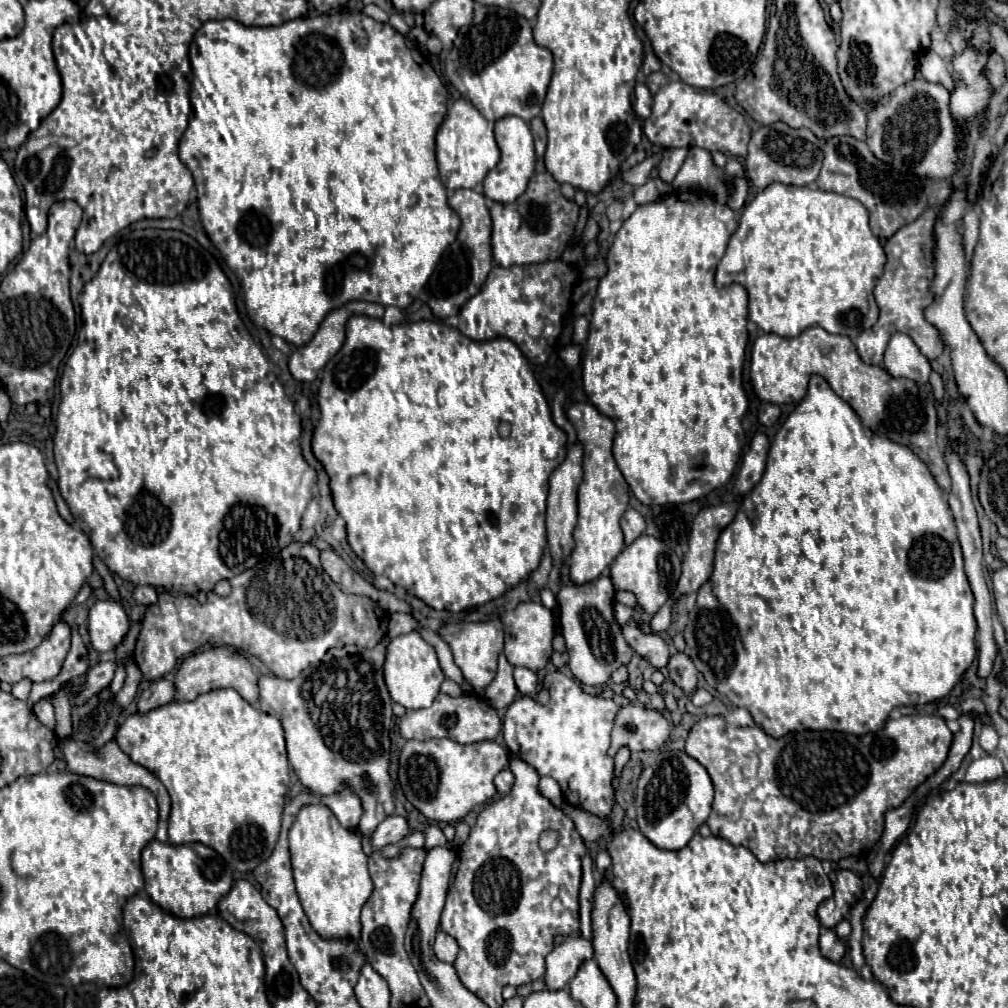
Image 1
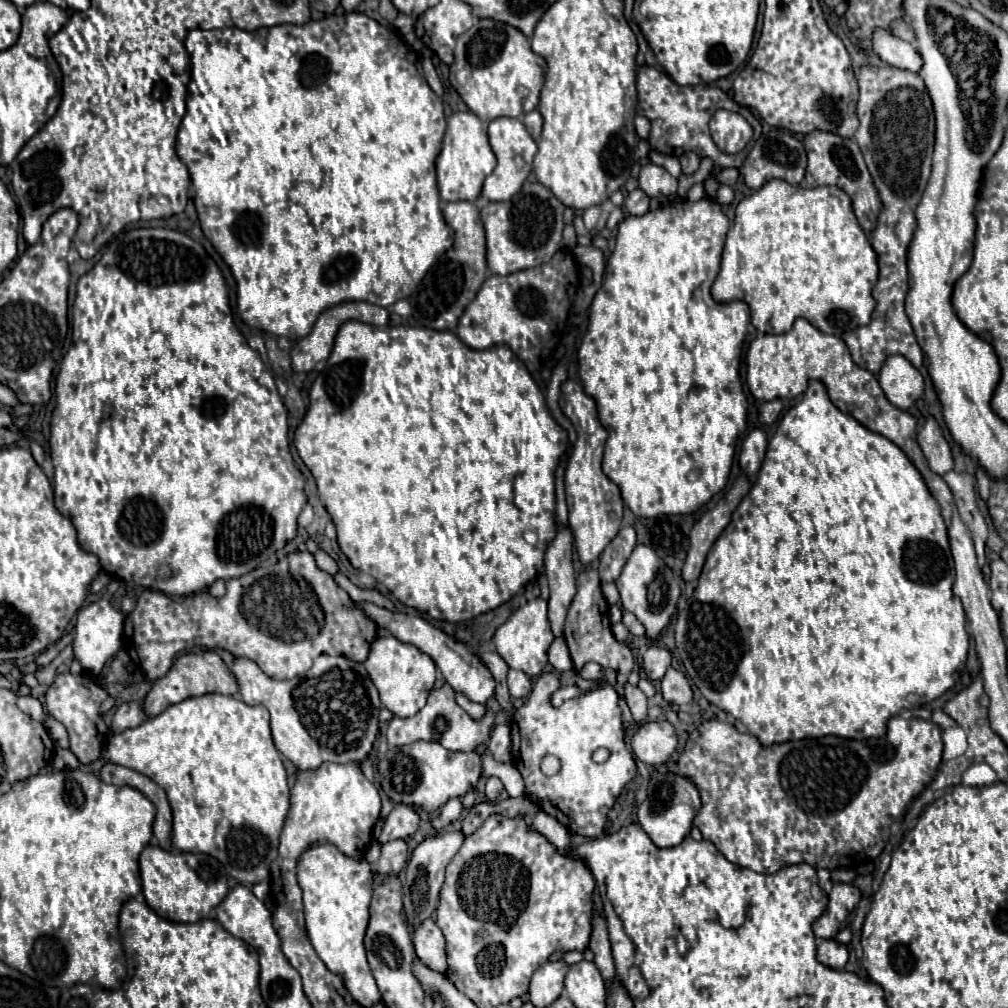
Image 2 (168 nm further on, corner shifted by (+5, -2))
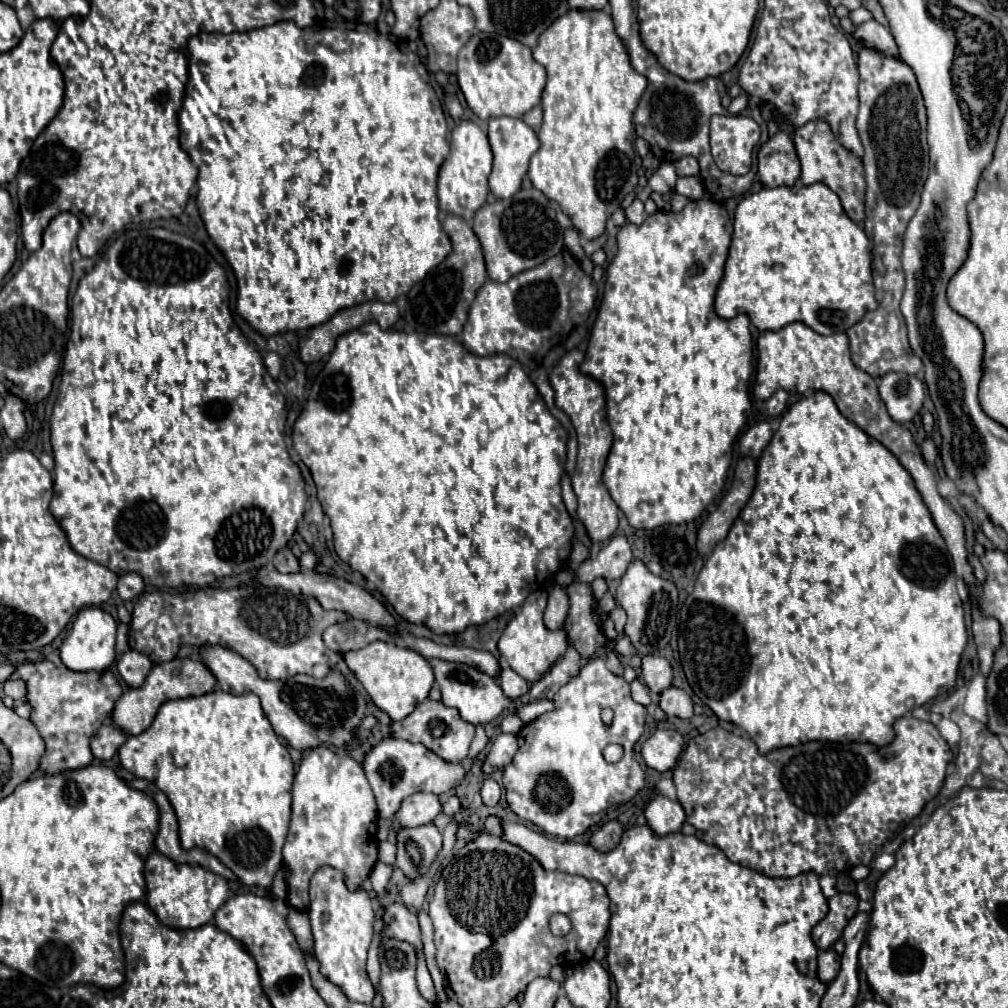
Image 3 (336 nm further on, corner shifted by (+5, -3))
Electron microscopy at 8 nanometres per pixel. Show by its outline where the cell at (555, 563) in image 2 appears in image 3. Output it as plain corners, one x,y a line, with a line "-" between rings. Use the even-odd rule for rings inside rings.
554,585
548,595
548,607
544,611
544,623
548,629
560,629
566,621
570,609
570,599
566,595
566,585

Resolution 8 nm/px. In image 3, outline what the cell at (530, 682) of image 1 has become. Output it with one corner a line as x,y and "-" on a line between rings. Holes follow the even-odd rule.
504,665
500,671
500,687
510,699
520,699
528,693
528,683
508,665

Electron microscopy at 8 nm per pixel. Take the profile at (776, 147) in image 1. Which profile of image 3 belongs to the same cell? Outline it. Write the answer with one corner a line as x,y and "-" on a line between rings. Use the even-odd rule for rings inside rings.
784,131
770,137
758,151
758,181
766,187
794,185
800,177
800,161
792,138

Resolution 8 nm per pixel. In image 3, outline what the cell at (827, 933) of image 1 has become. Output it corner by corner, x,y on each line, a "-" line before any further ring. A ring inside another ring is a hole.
830,949
830,951
820,951
818,953
818,979
822,983
830,983
840,971
840,955

